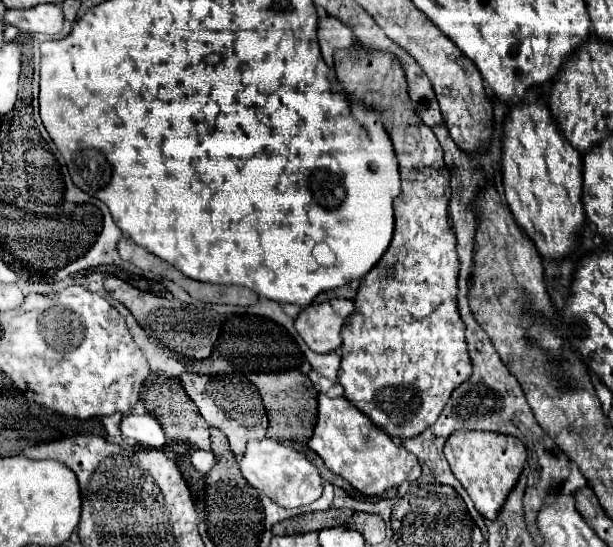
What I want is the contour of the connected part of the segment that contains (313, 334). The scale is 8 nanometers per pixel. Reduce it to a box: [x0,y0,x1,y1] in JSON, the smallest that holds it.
[296,299,352,353]

